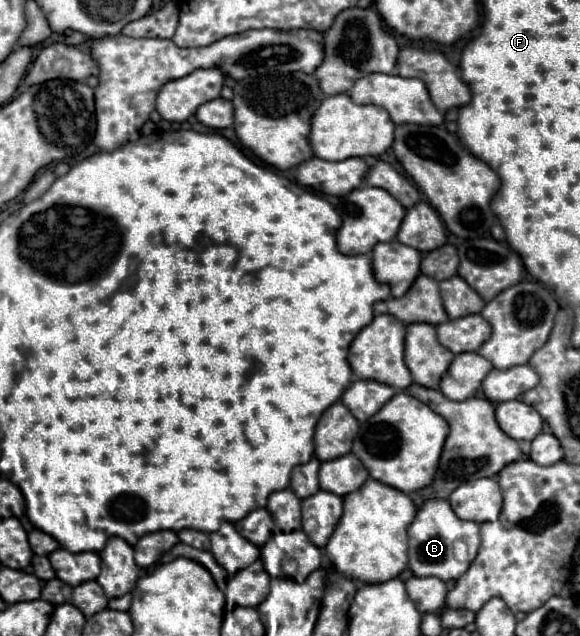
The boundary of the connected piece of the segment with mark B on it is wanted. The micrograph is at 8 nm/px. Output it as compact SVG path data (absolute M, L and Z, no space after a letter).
M439 497L427 499L423 503L423 507L417 511L415 521L409 525L407 533L409 533L409 569L413 571L413 575L417 575L417 577L429 577L429 575L433 575L433 577L439 577L443 581L459 579L467 571L467 567L469 567L473 559L475 559L479 543L481 543L479 541L479 523L459 519L453 513L449 501L447 499L439 501Z

